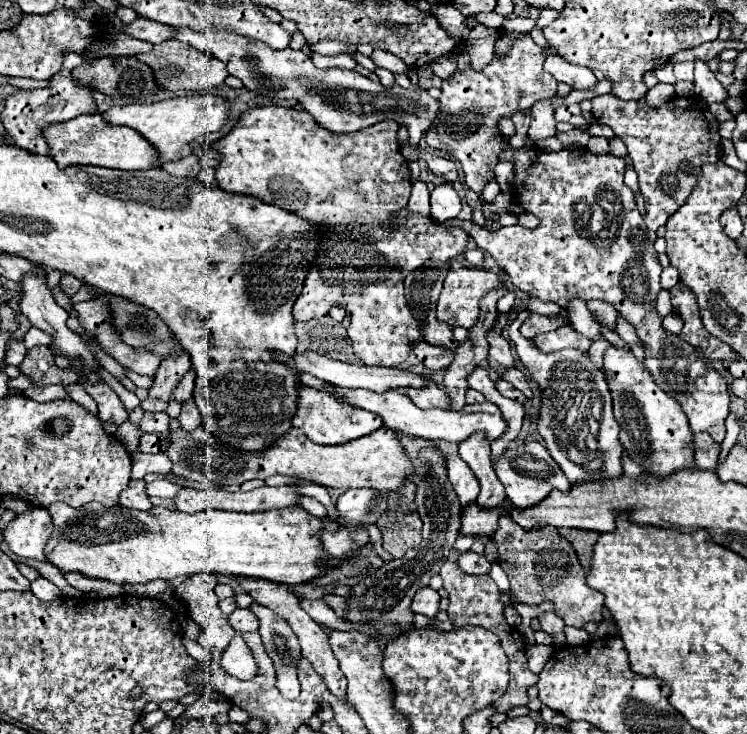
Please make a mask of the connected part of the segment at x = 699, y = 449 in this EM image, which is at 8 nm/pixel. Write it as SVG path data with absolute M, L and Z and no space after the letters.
M696 432L692 436L694 446L696 446L696 468L702 470L714 470L718 464L718 454L720 454L720 444L716 444L708 434Z

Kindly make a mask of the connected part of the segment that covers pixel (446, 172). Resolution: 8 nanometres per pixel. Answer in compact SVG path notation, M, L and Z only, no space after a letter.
M418 148L418 154L420 154L422 160L426 160L426 166L430 168L430 172L432 172L434 176L444 178L446 182L454 182L454 180L458 178L458 168L456 168L456 164L454 164L452 160L448 160L448 158L438 158L438 156L428 154L428 152L424 152L424 150L420 150L420 148Z

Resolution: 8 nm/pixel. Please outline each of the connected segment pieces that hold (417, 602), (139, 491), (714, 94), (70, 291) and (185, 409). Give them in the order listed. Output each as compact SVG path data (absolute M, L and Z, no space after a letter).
M426 586L426 588L420 588L420 590L416 592L410 608L412 608L412 612L416 612L416 614L424 614L424 616L428 616L428 618L434 618L436 612L440 610L438 604L440 604L440 594L438 594L436 590L432 590L430 586Z
M130 480L128 488L124 492L120 492L120 506L136 508L136 510L150 510L152 504L150 504L144 488L146 488L144 480Z
M696 60L696 70L694 70L694 84L696 84L696 96L700 100L704 100L706 104L712 104L712 102L720 102L720 100L726 100L726 90L724 86L716 80L716 76L712 76L710 68L706 66L706 62L702 60Z
M62 274L62 280L60 280L60 286L62 286L62 290L68 294L68 296L74 296L78 290L80 290L80 286L82 286L82 282L78 280L78 278L74 278L74 276L70 276L70 274Z
M190 398L182 404L182 414L180 414L180 426L186 428L186 430L194 430L198 428L198 424L202 424L202 418L200 418L200 410L196 408L196 400Z

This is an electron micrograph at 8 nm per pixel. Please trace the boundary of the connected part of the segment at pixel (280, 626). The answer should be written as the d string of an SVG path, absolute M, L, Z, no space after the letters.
M256 602L250 604L250 610L256 614L260 622L260 636L266 646L266 654L270 656L276 670L276 686L286 698L296 698L300 694L300 684L296 676L296 660L300 656L300 644L288 622L276 616L270 608L264 608Z

